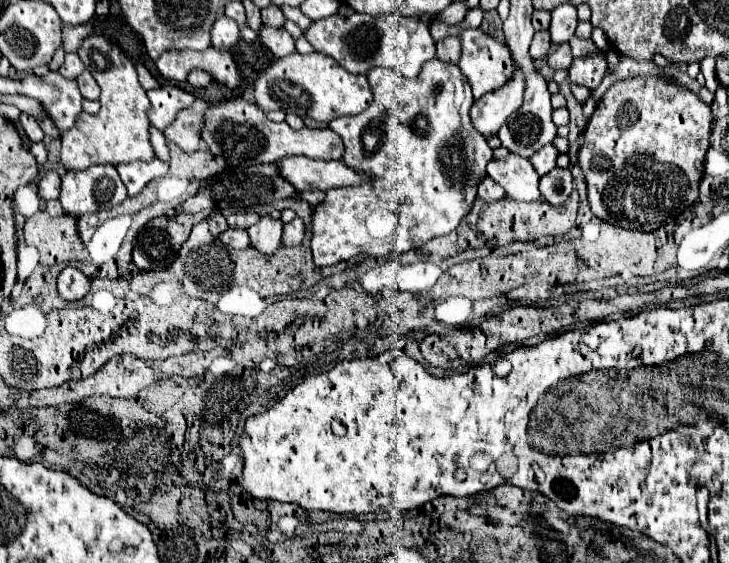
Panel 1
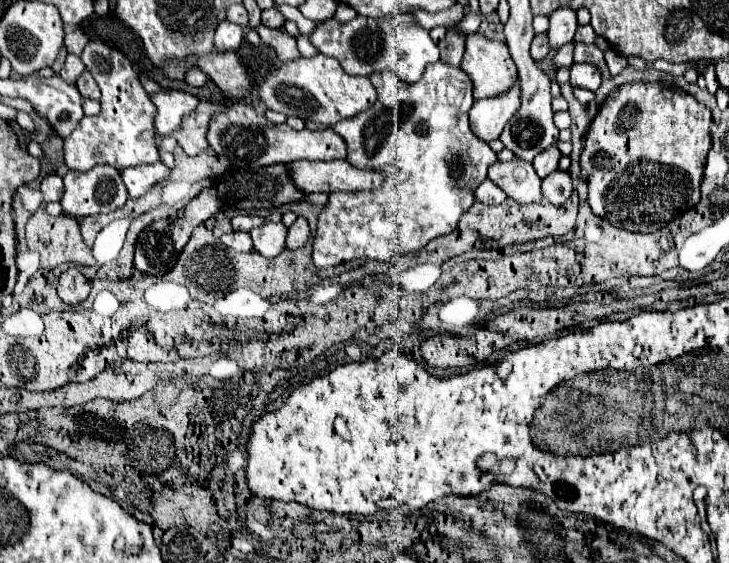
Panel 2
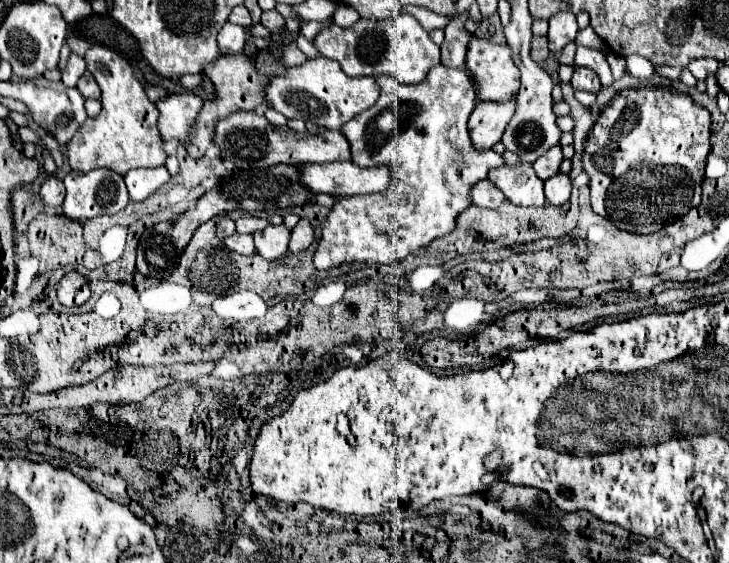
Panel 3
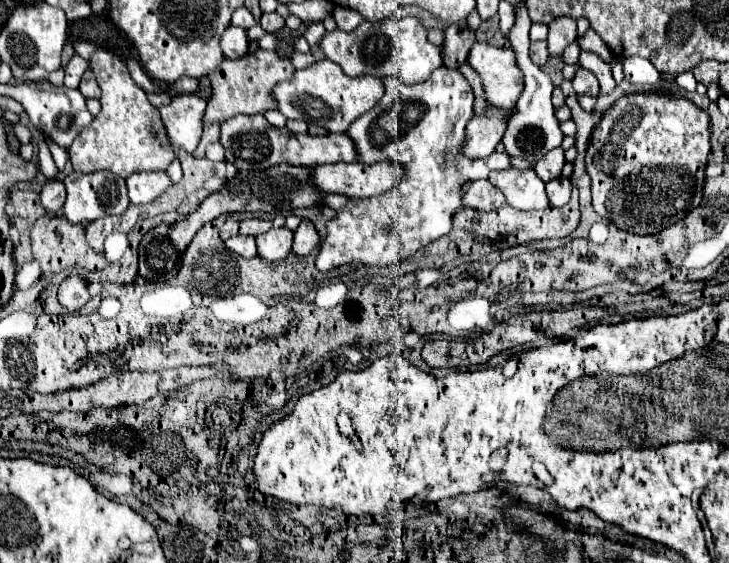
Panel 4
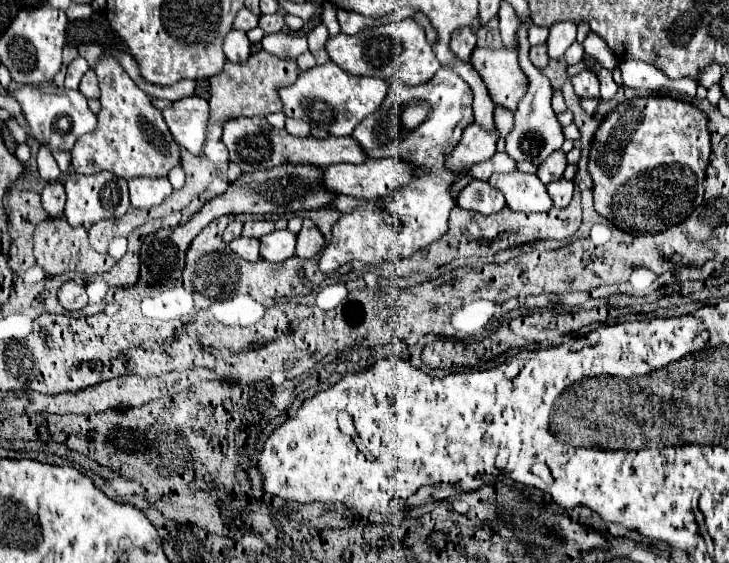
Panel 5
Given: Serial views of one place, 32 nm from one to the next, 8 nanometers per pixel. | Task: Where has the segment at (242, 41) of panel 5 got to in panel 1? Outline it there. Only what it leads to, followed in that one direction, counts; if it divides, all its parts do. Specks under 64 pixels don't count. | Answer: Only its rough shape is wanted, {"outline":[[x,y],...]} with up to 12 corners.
{"outline":[[222,16],[212,26],[212,48],[232,50],[240,26]]}

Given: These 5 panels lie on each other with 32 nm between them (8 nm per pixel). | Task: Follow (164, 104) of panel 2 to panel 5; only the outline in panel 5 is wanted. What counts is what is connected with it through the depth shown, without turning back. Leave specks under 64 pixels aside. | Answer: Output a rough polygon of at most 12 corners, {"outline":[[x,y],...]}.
{"outline":[[200,96],[162,114],[174,140],[200,154],[208,138],[210,104]]}

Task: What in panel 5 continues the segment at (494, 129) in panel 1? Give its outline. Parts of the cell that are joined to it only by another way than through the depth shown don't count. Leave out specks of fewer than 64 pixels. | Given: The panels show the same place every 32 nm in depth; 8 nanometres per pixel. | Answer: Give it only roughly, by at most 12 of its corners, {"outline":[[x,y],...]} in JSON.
{"outline":[[476,122],[446,156],[450,174],[490,160],[498,132]]}

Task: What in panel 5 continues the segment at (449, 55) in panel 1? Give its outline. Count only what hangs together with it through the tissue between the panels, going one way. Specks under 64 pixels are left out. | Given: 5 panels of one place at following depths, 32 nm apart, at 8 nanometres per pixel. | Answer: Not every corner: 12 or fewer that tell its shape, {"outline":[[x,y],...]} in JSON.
{"outline":[[470,28],[452,34],[452,52],[470,62],[476,34]]}

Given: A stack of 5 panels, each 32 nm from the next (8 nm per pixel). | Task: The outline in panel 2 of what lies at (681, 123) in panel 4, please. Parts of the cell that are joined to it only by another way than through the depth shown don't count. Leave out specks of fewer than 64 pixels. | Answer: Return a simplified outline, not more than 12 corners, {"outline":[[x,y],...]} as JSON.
{"outline":[[614,90],[584,136],[588,202],[646,234],[700,202],[710,110]]}

